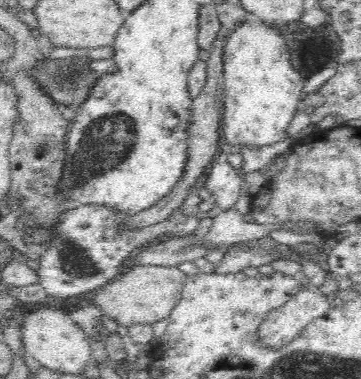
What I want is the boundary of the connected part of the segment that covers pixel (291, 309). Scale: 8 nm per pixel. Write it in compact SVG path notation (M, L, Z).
M301 289L283 305L272 309L259 328L258 336L263 345L280 349L315 320L325 316L333 308L327 297L318 290Z

